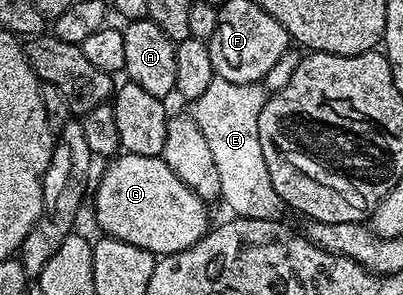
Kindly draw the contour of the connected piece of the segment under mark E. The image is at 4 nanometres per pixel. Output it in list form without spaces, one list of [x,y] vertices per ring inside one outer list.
[[[215,76],[210,87],[206,87],[206,91],[202,91],[202,95],[198,95],[198,99],[190,103],[190,116],[202,130],[202,136],[210,147],[210,155],[214,155],[222,201],[233,209],[231,212],[235,216],[270,221],[281,216],[282,202],[274,191],[274,183],[270,183],[270,171],[266,171],[266,159],[262,156],[262,143],[258,143],[258,115],[262,115],[265,100],[266,90],[263,84],[230,83]]]

